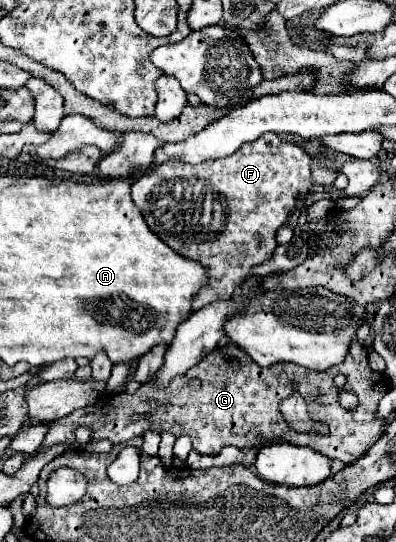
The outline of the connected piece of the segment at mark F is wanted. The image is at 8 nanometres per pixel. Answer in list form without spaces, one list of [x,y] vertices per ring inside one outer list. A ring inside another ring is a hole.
[[[263,134],[257,142],[241,146],[227,158],[205,160],[201,164],[185,164],[181,160],[167,160],[163,166],[157,166],[153,172],[145,174],[133,184],[133,202],[143,214],[149,230],[159,236],[169,248],[179,256],[191,258],[207,268],[207,284],[193,296],[193,312],[203,306],[229,300],[237,284],[249,274],[249,270],[265,260],[269,260],[275,242],[275,232],[281,228],[291,212],[301,202],[303,194],[309,194],[313,188],[309,156],[297,144],[285,142],[277,134]]]

